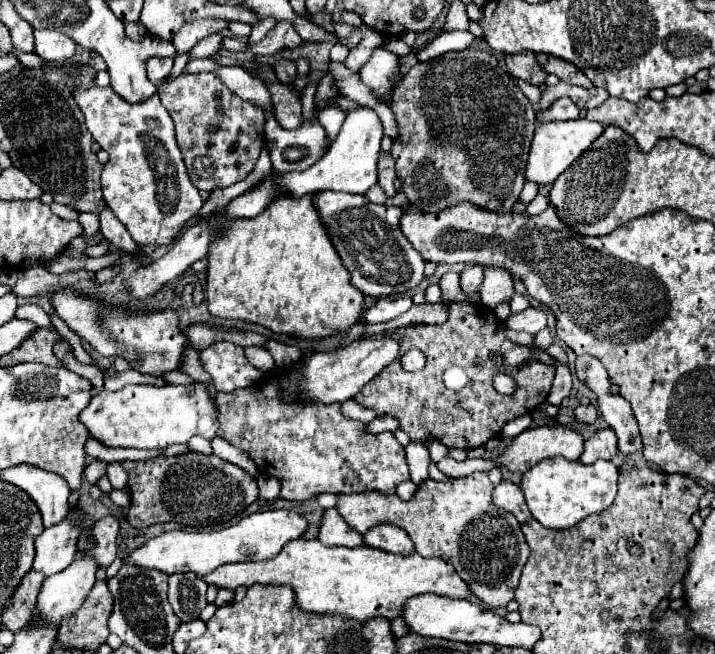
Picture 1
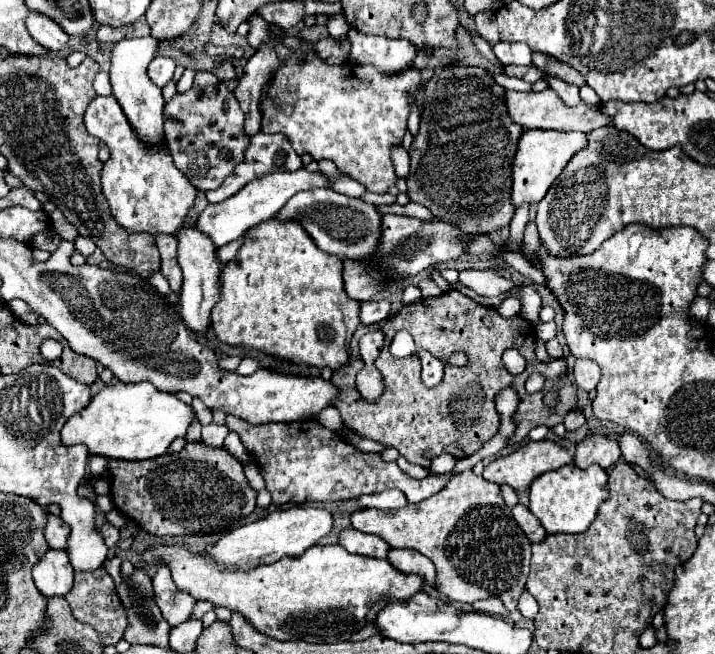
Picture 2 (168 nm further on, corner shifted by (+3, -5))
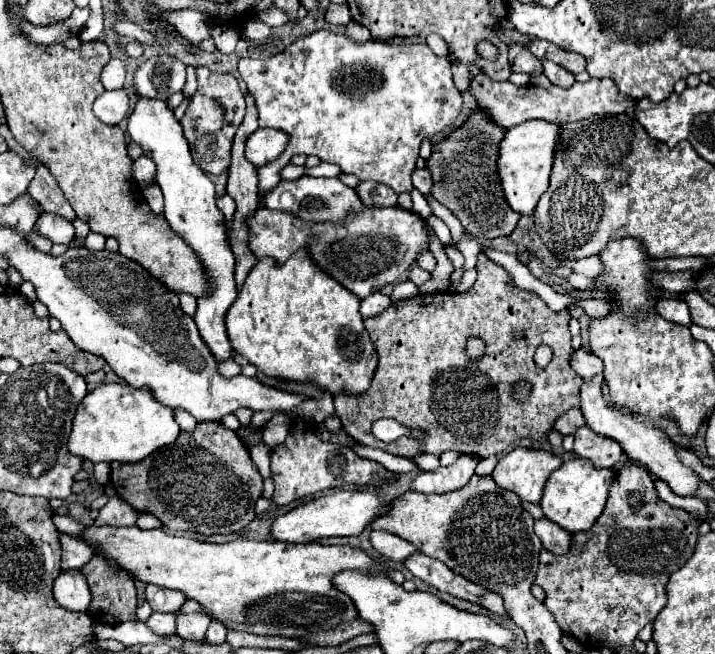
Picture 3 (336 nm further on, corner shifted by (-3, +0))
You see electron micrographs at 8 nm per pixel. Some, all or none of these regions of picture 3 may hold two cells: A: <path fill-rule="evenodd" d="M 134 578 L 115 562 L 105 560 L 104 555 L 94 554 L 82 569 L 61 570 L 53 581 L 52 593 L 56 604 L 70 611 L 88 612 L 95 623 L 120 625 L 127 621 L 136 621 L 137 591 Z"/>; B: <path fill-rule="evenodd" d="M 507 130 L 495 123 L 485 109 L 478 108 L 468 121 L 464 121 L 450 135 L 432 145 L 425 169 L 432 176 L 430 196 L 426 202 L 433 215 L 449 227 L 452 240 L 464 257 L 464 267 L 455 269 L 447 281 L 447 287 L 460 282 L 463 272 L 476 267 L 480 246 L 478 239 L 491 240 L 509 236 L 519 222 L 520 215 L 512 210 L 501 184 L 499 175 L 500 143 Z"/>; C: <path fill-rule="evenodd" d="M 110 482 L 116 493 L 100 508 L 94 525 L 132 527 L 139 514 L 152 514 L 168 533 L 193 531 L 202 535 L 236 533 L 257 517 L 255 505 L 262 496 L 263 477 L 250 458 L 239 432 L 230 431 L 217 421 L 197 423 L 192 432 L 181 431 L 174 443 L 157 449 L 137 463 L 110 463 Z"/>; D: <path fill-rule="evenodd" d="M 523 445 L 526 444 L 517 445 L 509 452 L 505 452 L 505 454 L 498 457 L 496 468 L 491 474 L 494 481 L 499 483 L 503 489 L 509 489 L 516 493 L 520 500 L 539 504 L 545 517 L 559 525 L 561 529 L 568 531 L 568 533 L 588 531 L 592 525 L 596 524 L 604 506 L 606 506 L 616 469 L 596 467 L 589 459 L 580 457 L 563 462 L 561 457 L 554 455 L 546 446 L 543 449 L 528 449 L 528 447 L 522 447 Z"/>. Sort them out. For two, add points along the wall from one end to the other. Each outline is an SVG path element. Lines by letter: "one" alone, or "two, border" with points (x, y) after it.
A: two, border (78, 570), (86, 579), (90, 593), (87, 611)
B: two, border (430, 195), (445, 206), (475, 238)
C: two, border (116, 495), (128, 504), (139, 513)
D: two, border (563, 462), (546, 479), (539, 503)

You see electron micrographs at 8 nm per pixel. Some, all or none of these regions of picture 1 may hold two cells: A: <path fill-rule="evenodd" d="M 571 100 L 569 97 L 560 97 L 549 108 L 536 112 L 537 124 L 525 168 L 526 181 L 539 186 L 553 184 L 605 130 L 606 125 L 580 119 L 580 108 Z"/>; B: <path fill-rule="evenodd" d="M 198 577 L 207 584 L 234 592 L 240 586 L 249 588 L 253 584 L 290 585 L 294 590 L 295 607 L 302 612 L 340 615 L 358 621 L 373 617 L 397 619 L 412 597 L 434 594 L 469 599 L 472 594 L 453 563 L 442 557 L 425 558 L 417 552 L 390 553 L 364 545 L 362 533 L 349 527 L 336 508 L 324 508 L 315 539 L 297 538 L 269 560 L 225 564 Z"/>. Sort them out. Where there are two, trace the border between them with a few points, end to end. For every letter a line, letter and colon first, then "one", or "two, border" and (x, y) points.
A: two, border (578, 118), (556, 119), (537, 123)
B: two, border (316, 537), (325, 546), (349, 547), (363, 545)

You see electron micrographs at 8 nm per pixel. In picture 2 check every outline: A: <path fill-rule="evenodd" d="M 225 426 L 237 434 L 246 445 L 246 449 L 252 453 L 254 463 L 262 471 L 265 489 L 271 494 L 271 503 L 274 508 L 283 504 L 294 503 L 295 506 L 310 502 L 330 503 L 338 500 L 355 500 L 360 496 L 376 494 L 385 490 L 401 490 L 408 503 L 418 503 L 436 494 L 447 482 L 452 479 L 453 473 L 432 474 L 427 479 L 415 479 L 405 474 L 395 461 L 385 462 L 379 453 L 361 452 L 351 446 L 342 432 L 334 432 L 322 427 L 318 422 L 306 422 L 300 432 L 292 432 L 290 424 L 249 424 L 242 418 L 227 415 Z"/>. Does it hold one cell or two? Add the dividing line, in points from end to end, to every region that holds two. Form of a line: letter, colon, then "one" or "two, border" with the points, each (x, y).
A: one

